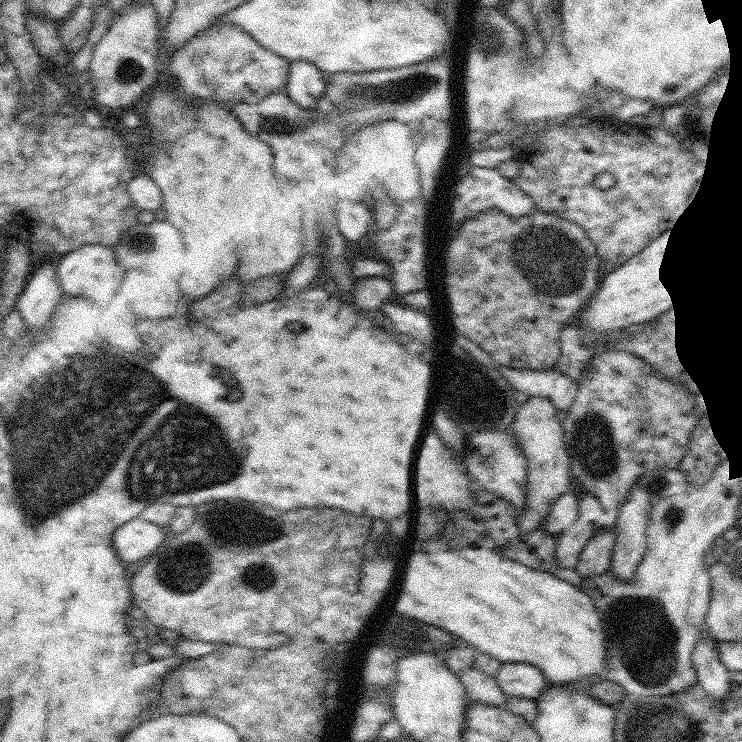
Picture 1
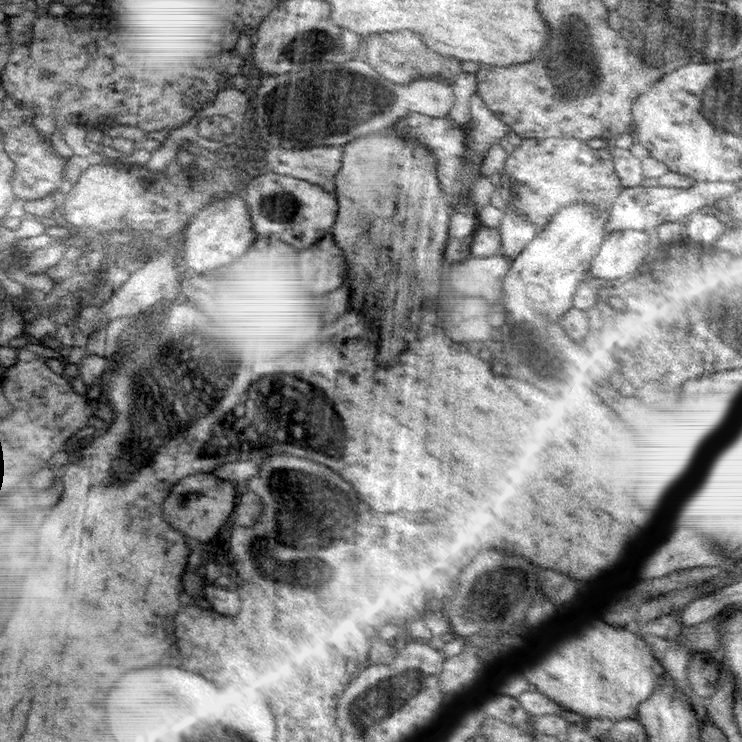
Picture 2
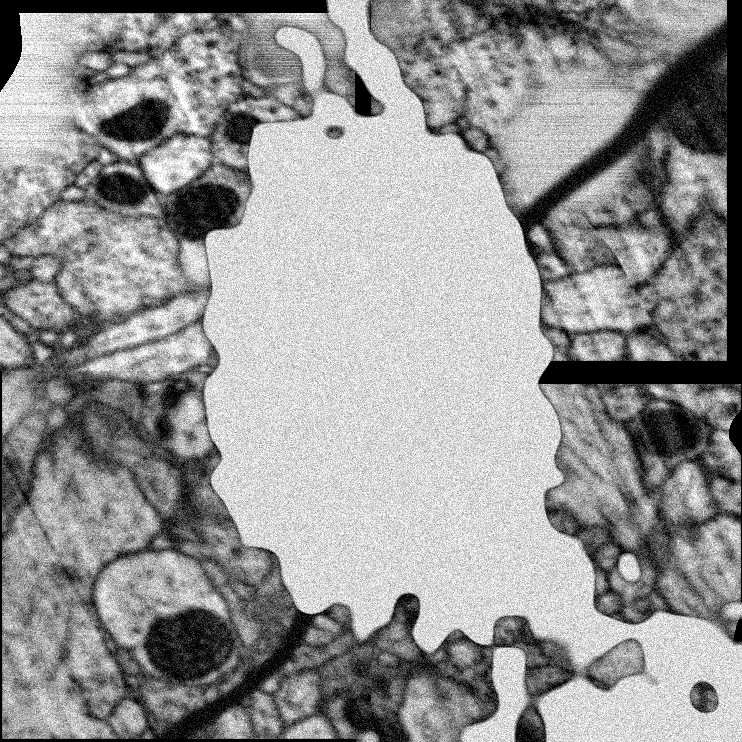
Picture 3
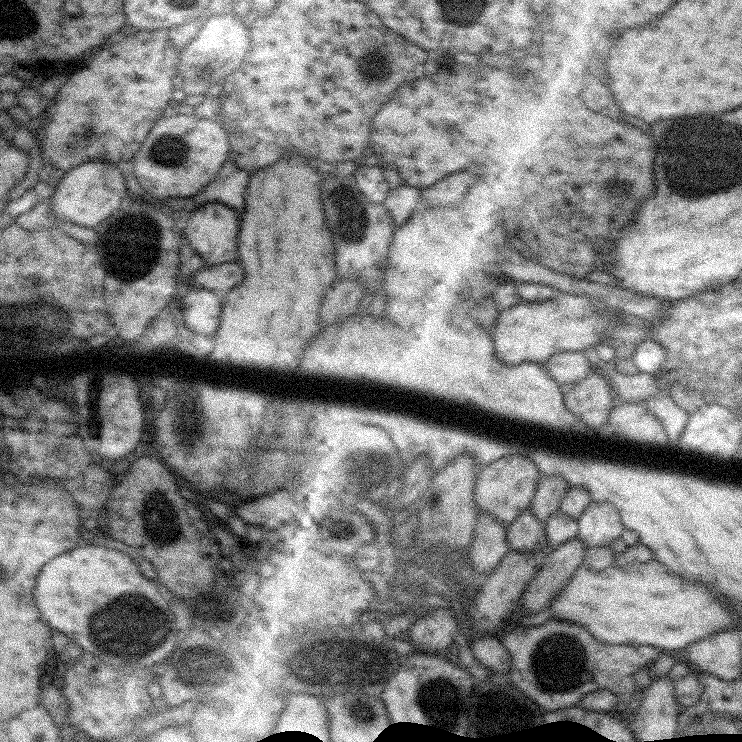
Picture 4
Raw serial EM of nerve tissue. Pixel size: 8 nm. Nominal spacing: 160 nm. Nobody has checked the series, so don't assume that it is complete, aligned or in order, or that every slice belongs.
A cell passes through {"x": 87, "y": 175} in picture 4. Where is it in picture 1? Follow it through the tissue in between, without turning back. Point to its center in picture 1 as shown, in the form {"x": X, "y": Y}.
{"x": 93, "y": 271}

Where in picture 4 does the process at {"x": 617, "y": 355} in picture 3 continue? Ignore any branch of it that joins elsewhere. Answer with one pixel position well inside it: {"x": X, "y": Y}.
{"x": 567, "y": 367}

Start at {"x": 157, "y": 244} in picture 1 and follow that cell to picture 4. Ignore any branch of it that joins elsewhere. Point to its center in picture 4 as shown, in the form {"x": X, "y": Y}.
{"x": 179, "y": 156}

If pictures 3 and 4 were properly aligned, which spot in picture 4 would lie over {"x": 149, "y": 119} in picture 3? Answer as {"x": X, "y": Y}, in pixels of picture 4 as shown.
{"x": 79, "y": 144}

